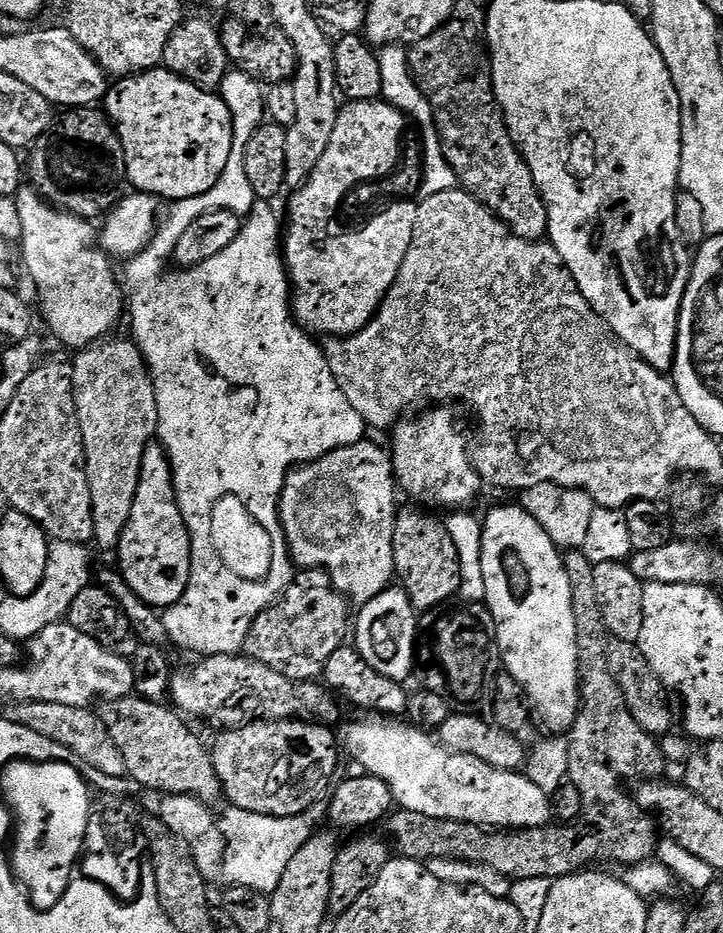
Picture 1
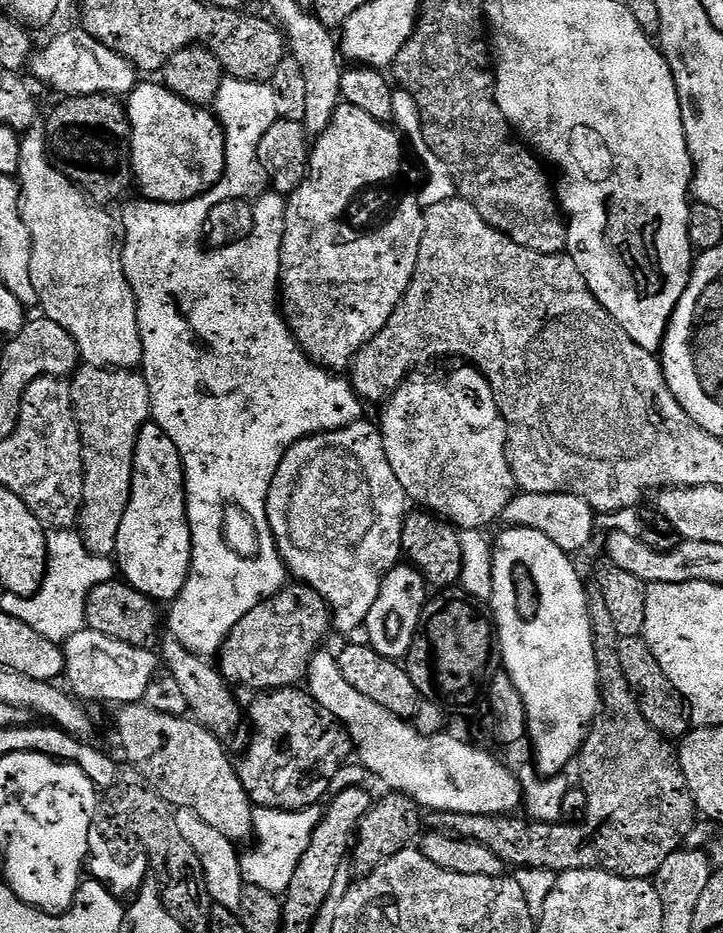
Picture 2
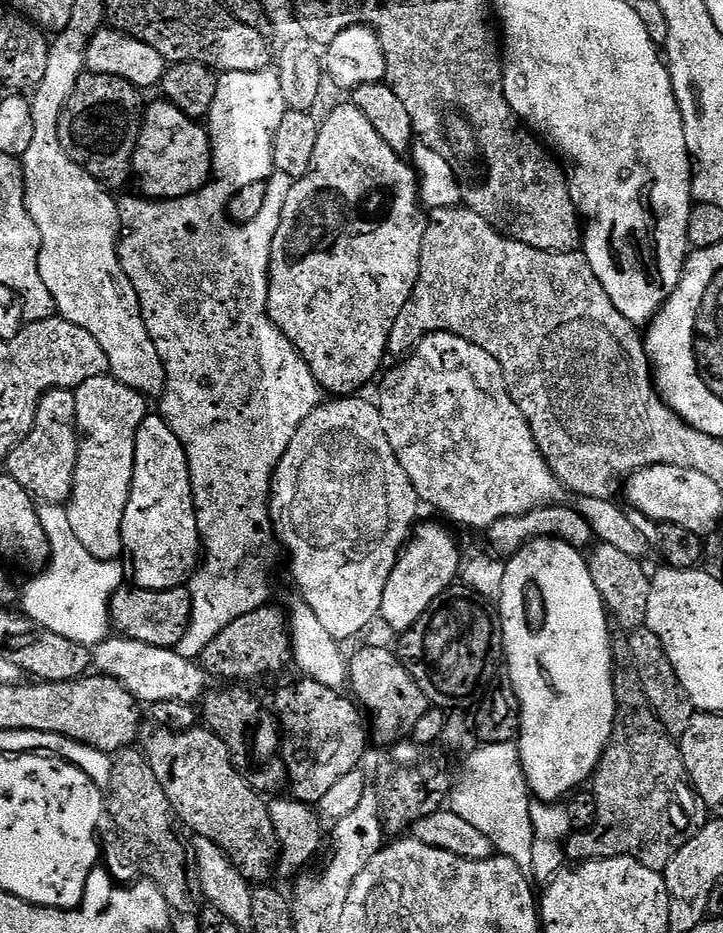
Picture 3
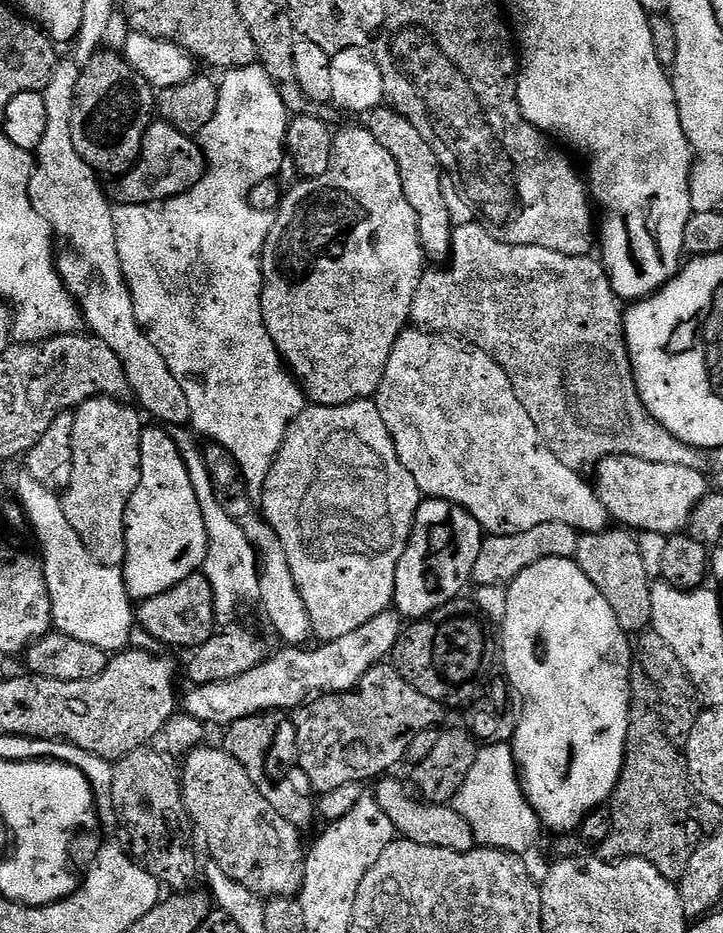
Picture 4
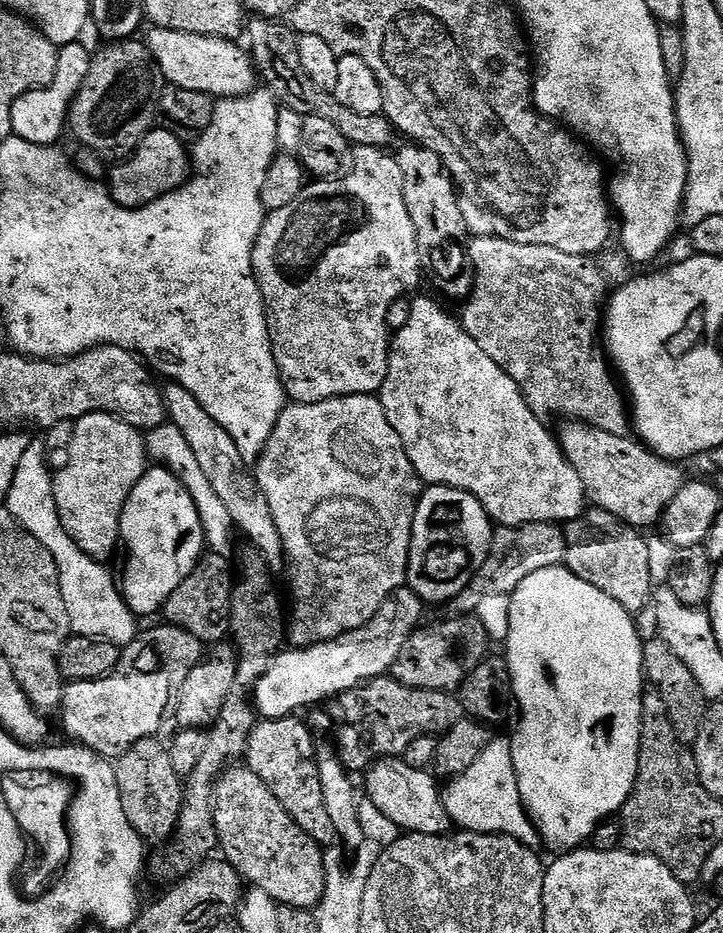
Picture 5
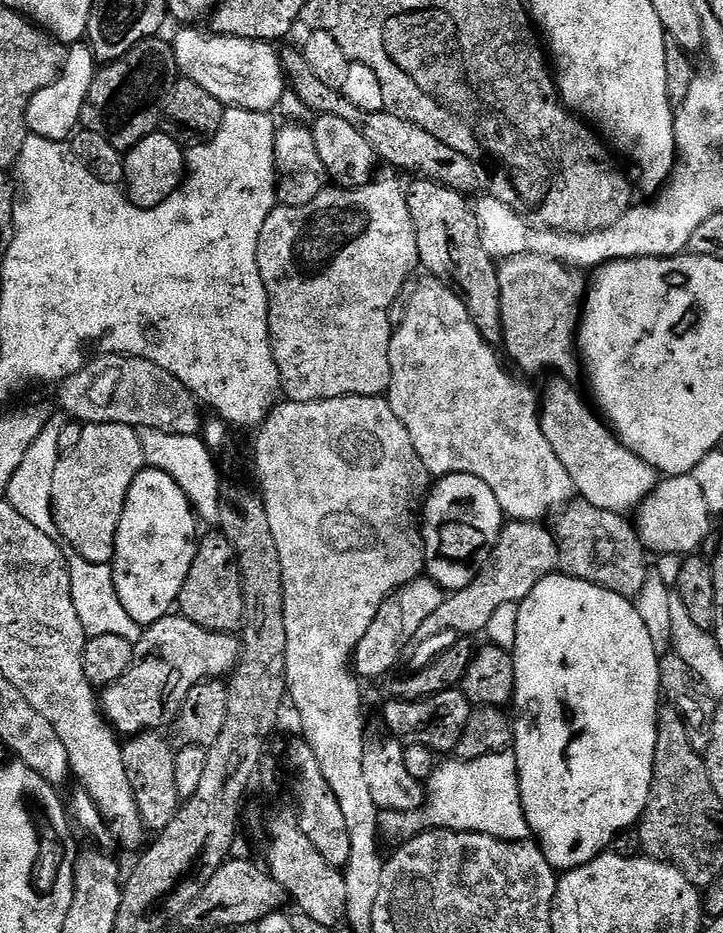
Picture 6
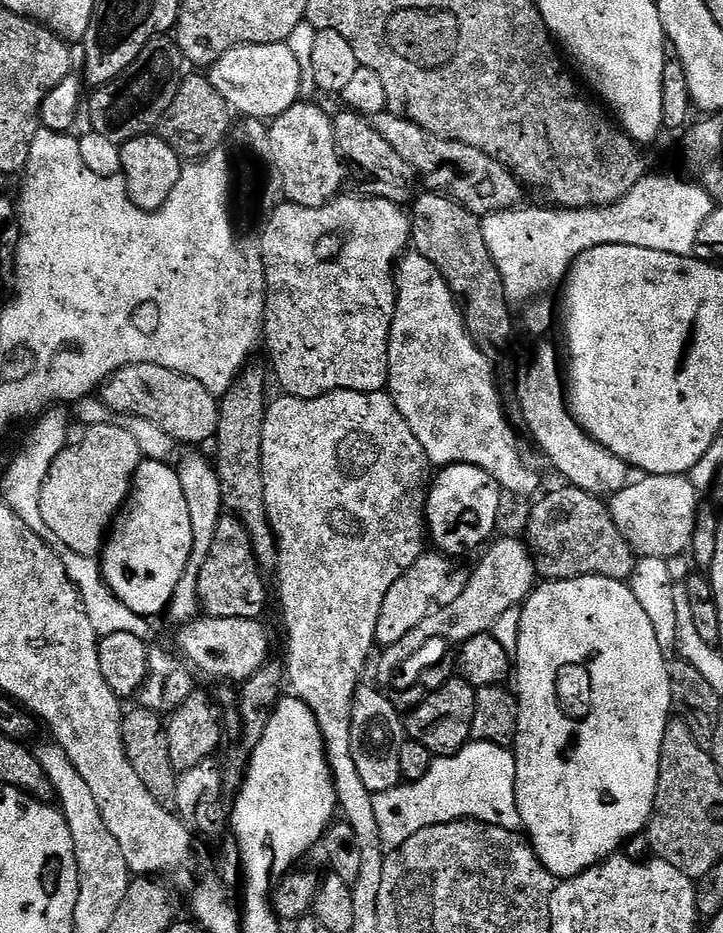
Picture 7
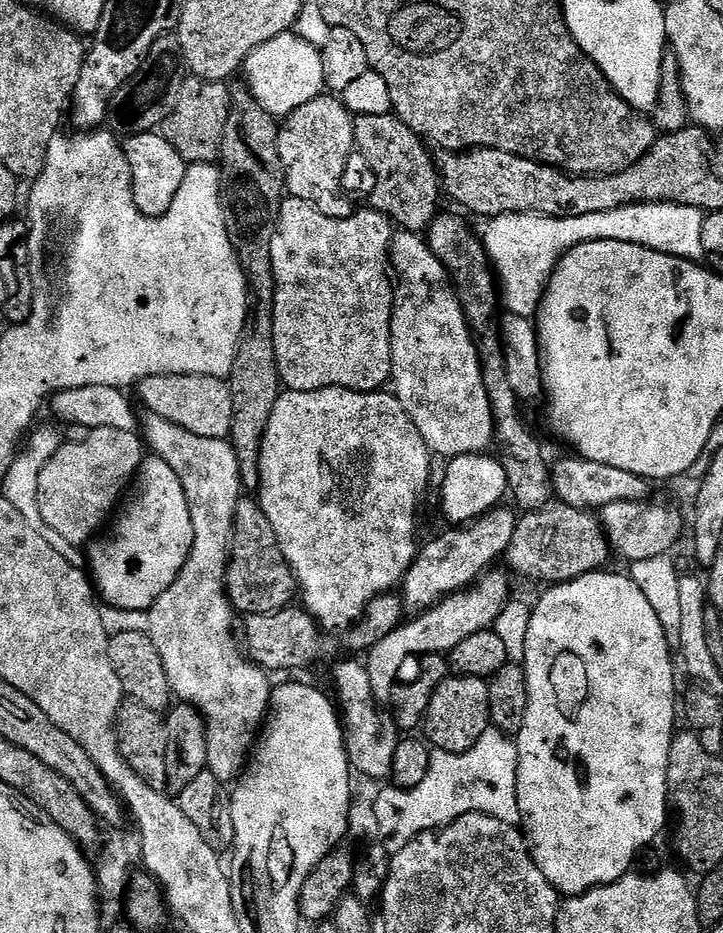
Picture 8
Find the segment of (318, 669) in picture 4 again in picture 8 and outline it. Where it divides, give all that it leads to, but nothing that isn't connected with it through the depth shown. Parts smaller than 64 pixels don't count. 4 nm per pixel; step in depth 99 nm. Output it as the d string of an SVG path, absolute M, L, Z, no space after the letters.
M497 506L484 516L472 521L467 526L456 526L452 532L436 536L428 545L421 547L416 554L416 561L408 567L402 581L402 603L409 613L427 613L429 608L440 603L445 596L455 596L476 583L485 572L493 567L496 559L507 553L514 538L518 519L511 507Z

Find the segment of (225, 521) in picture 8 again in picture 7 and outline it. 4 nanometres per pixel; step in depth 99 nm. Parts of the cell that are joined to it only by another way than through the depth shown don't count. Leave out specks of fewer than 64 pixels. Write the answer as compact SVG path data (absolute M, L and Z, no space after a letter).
M188 456L178 464L178 471L182 482L182 494L186 494L186 506L190 506L190 526L194 530L194 546L190 554L190 562L182 574L182 582L178 582L178 590L174 590L174 598L168 603L166 616L167 619L170 618L174 623L180 624L179 626L184 626L197 619L201 611L198 586L200 567L202 562L206 562L206 554L210 554L210 545L214 542L214 530L225 509L222 486L219 484L219 476L211 459L203 460L200 456Z

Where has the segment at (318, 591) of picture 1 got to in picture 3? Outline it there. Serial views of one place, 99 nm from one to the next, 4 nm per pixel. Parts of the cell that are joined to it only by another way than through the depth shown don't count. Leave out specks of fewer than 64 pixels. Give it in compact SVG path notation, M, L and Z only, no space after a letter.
M265 606L250 614L242 614L206 650L202 650L199 665L209 677L220 680L256 680L259 676L272 676L283 670L292 659L292 633L288 631L288 622L283 611L273 606Z

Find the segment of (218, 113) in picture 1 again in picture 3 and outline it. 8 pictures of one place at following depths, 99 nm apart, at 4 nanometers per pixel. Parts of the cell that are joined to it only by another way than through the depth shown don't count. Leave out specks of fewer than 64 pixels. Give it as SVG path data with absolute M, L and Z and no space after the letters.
M157 100L157 104L147 105L138 146L132 156L132 171L134 180L140 183L139 191L153 202L194 194L204 187L212 174L211 138L207 127L182 114L167 100Z

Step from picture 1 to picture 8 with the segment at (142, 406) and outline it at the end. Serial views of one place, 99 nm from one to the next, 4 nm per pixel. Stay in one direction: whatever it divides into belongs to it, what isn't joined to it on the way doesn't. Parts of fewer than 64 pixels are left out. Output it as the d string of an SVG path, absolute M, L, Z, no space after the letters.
M94 428L86 442L61 443L58 454L46 462L42 478L38 478L38 510L42 510L46 526L51 526L66 542L87 545L105 527L136 477L146 455L146 444L129 428Z

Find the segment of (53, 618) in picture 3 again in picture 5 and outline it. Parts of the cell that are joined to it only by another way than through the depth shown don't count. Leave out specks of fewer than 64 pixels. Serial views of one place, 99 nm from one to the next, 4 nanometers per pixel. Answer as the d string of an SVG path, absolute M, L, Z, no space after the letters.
M33 439L26 446L26 454L22 454L22 462L18 462L18 470L14 470L14 482L10 482L10 494L6 507L21 526L34 538L42 542L50 550L54 562L58 566L59 585L62 586L63 601L67 613L70 614L72 632L75 635L98 637L108 640L121 648L138 634L137 617L129 610L123 593L119 590L107 569L101 561L90 558L66 534L62 522L56 513L54 502L53 469L48 466L48 445L43 439Z

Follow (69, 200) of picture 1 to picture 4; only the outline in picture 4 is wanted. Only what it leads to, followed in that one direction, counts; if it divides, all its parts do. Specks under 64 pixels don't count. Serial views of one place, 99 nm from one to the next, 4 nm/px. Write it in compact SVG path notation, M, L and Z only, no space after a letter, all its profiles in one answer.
M101 50L92 56L90 62L84 65L84 69L80 71L72 121L70 122L70 134L74 138L74 150L78 150L82 162L89 164L101 177L119 178L123 176L125 171L131 168L140 157L142 142L157 115L157 95L157 89L148 84L146 78L142 78L142 74L138 74L138 70L134 70L134 66L130 66L130 62L125 60L119 51Z

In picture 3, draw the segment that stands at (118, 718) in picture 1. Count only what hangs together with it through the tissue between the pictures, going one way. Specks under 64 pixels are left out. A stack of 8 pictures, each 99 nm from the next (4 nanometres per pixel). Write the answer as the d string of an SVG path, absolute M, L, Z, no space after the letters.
M197 726L190 731L172 732L168 729L155 729L147 736L142 747L143 755L158 778L158 782L170 800L172 811L177 819L194 832L197 837L212 840L233 862L237 870L249 883L264 884L272 872L275 873L279 863L280 842L274 830L273 819L270 818L268 804L265 799L250 787L233 765L226 744L207 728Z

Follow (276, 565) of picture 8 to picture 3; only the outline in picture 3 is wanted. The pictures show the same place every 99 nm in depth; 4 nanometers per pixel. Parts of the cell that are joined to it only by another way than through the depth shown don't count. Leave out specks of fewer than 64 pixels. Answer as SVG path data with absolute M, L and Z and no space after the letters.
M123 586L117 589L109 602L111 627L123 639L146 642L150 646L175 649L186 634L192 621L192 595L187 587L171 588L161 592L148 592L145 588Z

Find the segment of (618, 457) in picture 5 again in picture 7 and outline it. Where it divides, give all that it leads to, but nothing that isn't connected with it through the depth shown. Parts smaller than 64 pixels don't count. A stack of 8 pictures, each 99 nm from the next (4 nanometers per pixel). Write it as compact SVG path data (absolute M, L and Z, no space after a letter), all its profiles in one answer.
M540 342L536 353L528 360L524 373L516 380L516 400L520 403L520 416L536 439L544 456L565 476L567 483L578 490L586 490L592 496L610 498L621 492L630 482L630 469L622 458L610 454L596 444L580 428L568 409L566 384L562 379L562 360L550 345Z

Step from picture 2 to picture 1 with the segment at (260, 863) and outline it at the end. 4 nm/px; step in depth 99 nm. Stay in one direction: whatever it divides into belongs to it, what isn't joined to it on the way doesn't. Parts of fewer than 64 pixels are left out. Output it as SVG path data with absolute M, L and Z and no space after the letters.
M320 802L310 805L301 816L263 816L231 806L225 809L218 821L227 844L227 859L236 860L237 870L244 872L243 883L265 894L275 890L291 858L317 831L316 820L323 821L326 816L325 805Z

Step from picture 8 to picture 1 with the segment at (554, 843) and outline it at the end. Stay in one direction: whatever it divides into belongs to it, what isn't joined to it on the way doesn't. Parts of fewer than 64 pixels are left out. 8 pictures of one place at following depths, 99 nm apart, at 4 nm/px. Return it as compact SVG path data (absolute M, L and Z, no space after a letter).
M512 504L494 509L482 520L482 578L486 578L484 600L496 623L496 645L500 648L503 671L510 673L524 688L524 695L528 697L535 715L537 712L541 722L548 724L547 731L560 734L571 729L580 709L578 630L574 622L570 578L566 578L561 549L525 508Z

